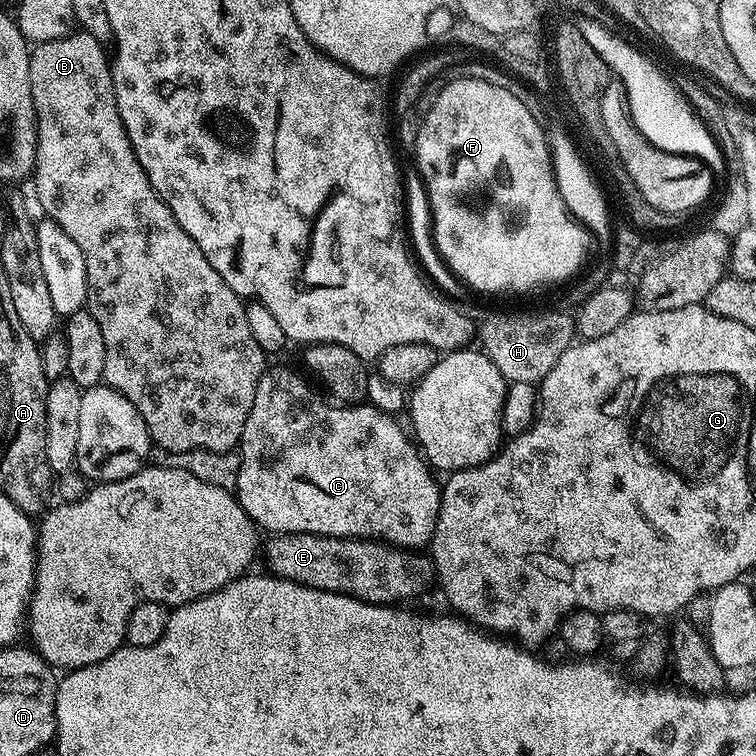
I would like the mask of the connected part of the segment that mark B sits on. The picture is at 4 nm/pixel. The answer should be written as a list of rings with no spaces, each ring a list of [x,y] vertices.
[[[76,30],[62,40],[35,45],[31,49],[30,80],[32,93],[36,103],[36,120],[38,128],[38,146],[36,147],[36,200],[40,203],[43,215],[49,220],[58,222],[75,244],[82,250],[82,258],[86,258],[86,274],[88,275],[88,302],[86,311],[102,326],[102,339],[106,342],[106,370],[103,383],[109,388],[118,390],[142,414],[148,427],[148,437],[153,445],[171,452],[189,452],[195,448],[205,448],[215,452],[231,452],[242,438],[242,430],[246,426],[246,418],[250,418],[250,406],[254,406],[254,394],[258,390],[258,382],[266,370],[266,353],[258,342],[254,342],[254,333],[246,322],[246,304],[241,296],[234,294],[226,282],[222,282],[222,274],[206,262],[206,254],[198,250],[198,242],[178,226],[170,206],[166,206],[160,195],[150,186],[150,178],[146,178],[146,170],[138,162],[134,154],[134,146],[122,126],[122,118],[118,114],[116,95],[112,85],[112,65],[109,53],[104,53],[105,45],[91,33]]]

